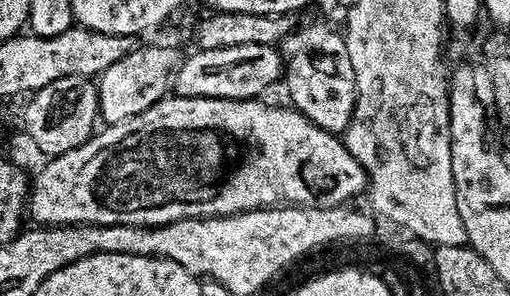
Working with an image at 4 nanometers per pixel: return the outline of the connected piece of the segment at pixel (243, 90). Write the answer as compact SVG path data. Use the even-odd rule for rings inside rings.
M233 45L225 49L192 50L187 60L180 62L173 72L175 95L188 95L190 99L226 101L252 99L262 96L266 87L280 82L285 71L285 59L278 46Z

